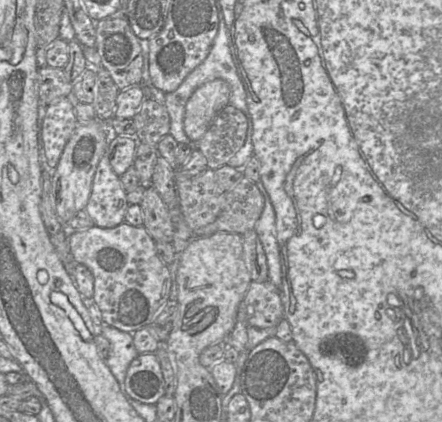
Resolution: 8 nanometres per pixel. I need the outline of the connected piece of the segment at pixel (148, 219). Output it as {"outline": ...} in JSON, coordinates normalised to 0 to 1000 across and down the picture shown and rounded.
{"outline":[[[337,441],[317,481],[324,505],[324,538],[351,573],[387,573],[394,536],[385,507],[357,455]]]}

